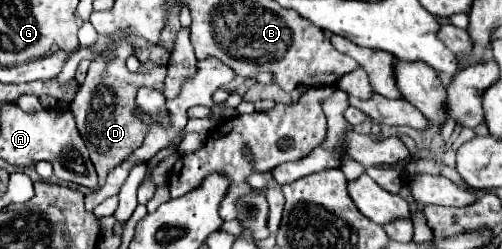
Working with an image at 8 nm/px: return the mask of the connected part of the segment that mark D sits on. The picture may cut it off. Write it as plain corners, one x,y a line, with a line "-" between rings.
120,58
112,60
96,60
90,64
86,80
82,82
74,102
70,104
74,112
74,120
78,126
78,132
82,140
86,140
86,148
90,152
90,160
98,172
98,184
102,186
106,182
106,176
112,168
122,164
134,148
142,146
142,140
146,138
146,124
138,120
136,116
136,94
138,88
154,88
162,92
166,78
166,66
160,66
152,72
140,72
132,74
126,68
126,62

